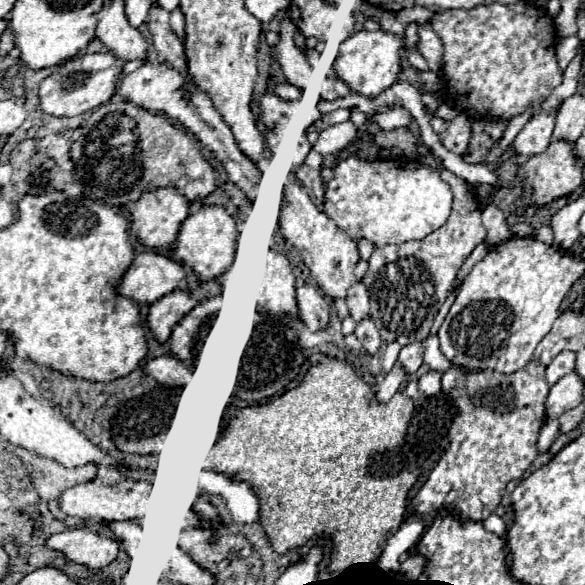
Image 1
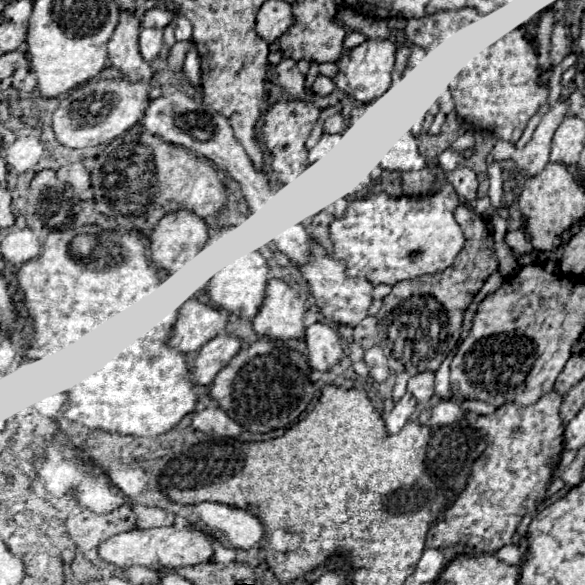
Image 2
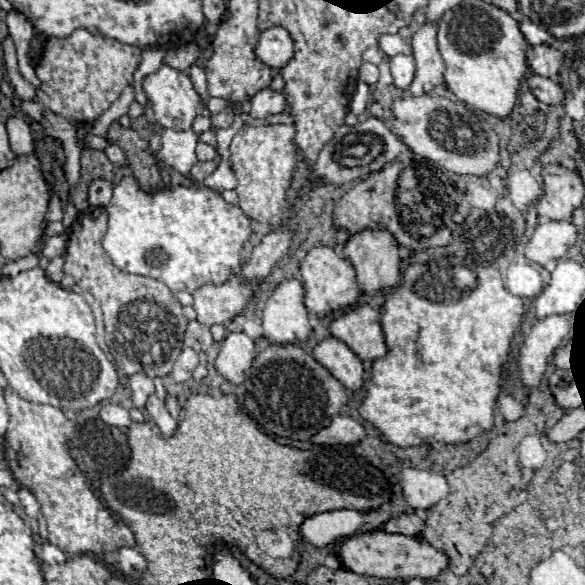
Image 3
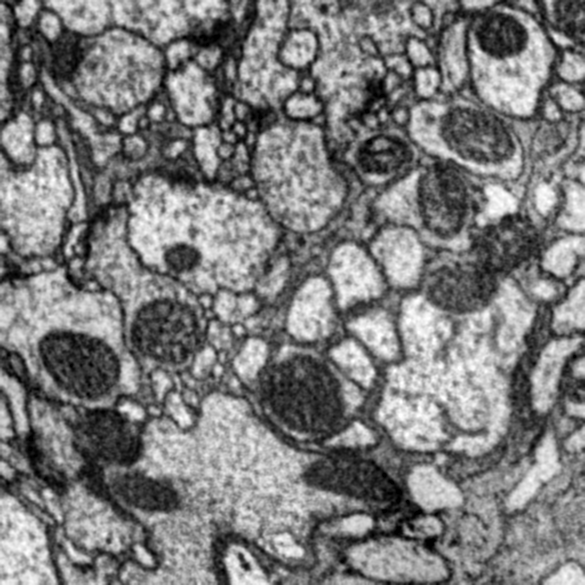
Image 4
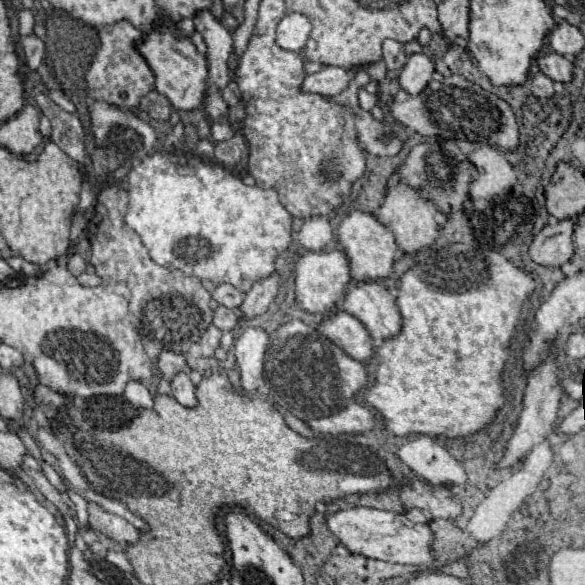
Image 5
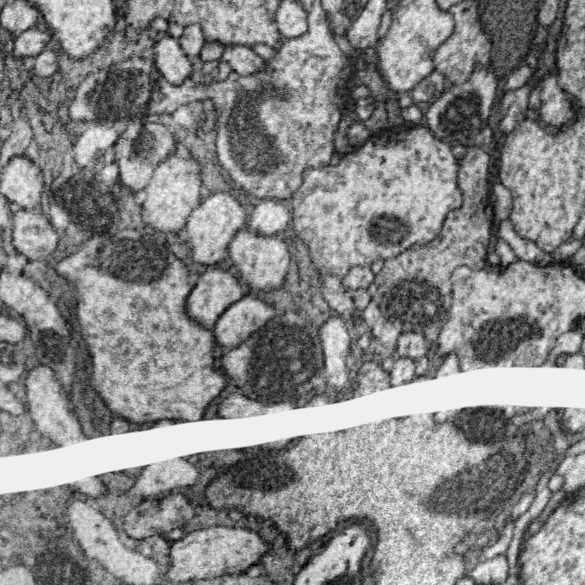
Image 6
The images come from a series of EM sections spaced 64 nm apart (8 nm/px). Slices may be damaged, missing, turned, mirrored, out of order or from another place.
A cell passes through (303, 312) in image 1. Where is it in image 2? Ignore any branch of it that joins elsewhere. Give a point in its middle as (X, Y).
(323, 348)

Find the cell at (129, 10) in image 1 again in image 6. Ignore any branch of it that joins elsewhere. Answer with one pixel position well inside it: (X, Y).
(173, 65)

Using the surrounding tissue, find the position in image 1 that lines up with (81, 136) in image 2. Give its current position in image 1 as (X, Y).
(67, 105)

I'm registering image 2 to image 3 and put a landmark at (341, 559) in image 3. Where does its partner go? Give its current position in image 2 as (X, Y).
(219, 553)

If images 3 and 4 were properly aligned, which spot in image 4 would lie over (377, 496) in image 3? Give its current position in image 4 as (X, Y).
(394, 500)

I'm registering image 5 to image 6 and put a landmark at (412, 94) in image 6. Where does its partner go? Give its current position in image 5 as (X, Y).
(171, 113)

